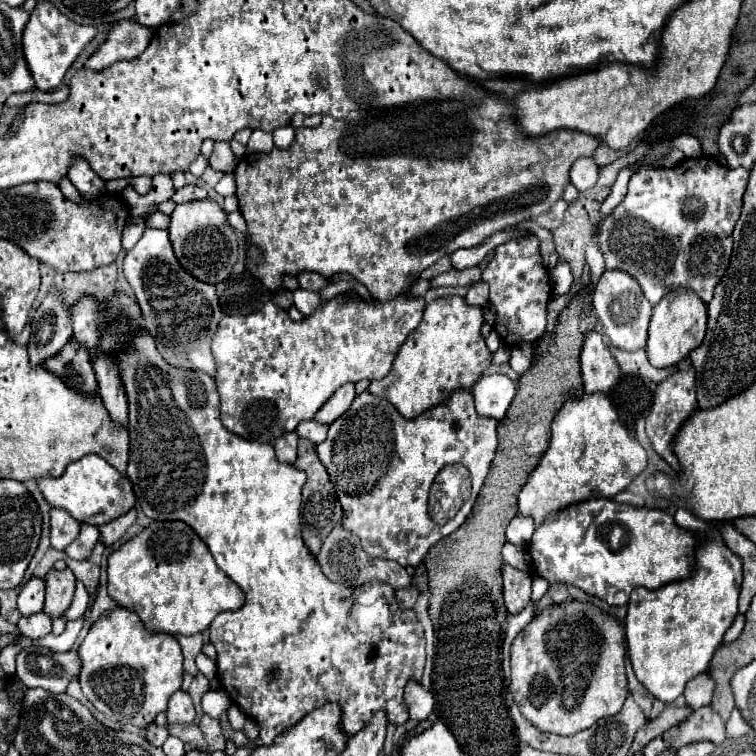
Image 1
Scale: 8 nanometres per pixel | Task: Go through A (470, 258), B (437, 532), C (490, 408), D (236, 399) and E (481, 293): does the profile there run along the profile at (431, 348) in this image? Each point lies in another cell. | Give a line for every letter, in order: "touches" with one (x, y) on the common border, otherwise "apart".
A: apart
B: touches (422, 412)
C: touches (479, 379)
D: touches (399, 348)
E: touches (471, 305)

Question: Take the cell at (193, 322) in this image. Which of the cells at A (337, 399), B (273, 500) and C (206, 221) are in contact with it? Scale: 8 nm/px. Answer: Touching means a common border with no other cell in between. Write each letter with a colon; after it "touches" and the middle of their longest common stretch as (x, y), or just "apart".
A: apart
B: touches (172, 364)
C: touches (182, 266)

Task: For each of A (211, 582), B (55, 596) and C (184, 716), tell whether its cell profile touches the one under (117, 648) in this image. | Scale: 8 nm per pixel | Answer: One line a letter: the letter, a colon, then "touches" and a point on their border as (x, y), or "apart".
A: touches (142, 621)
B: apart
C: touches (169, 698)

